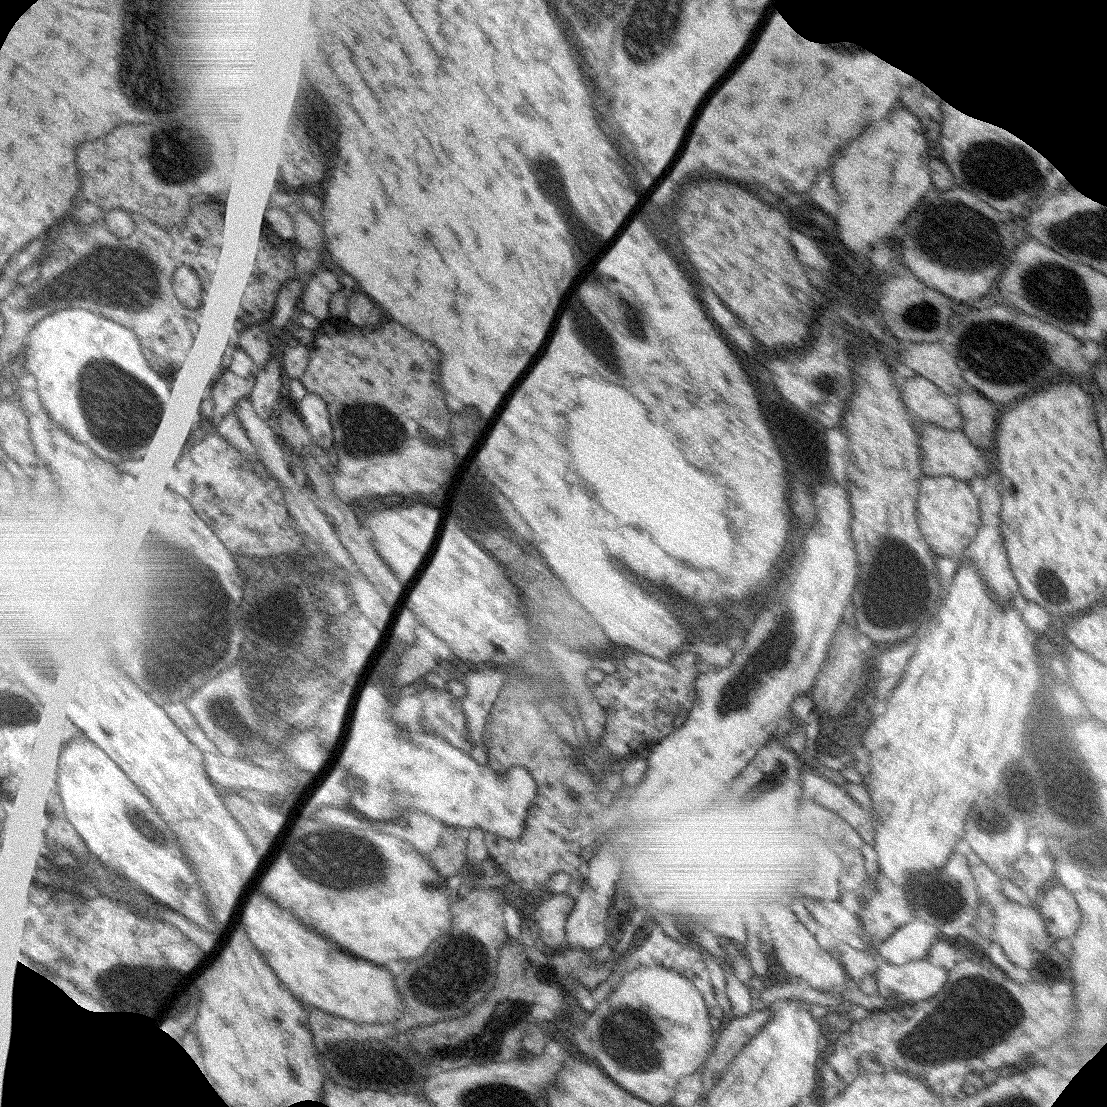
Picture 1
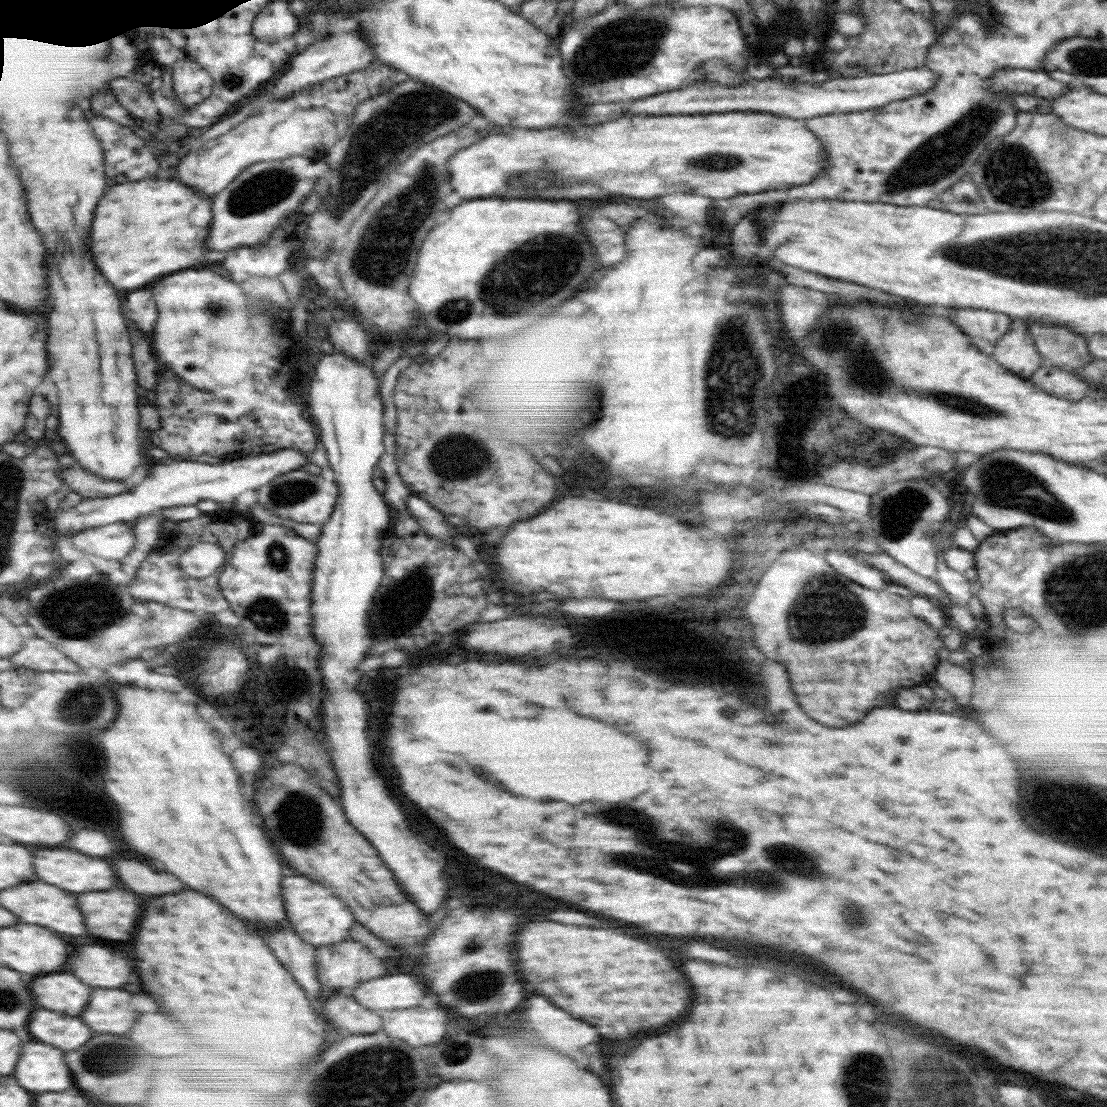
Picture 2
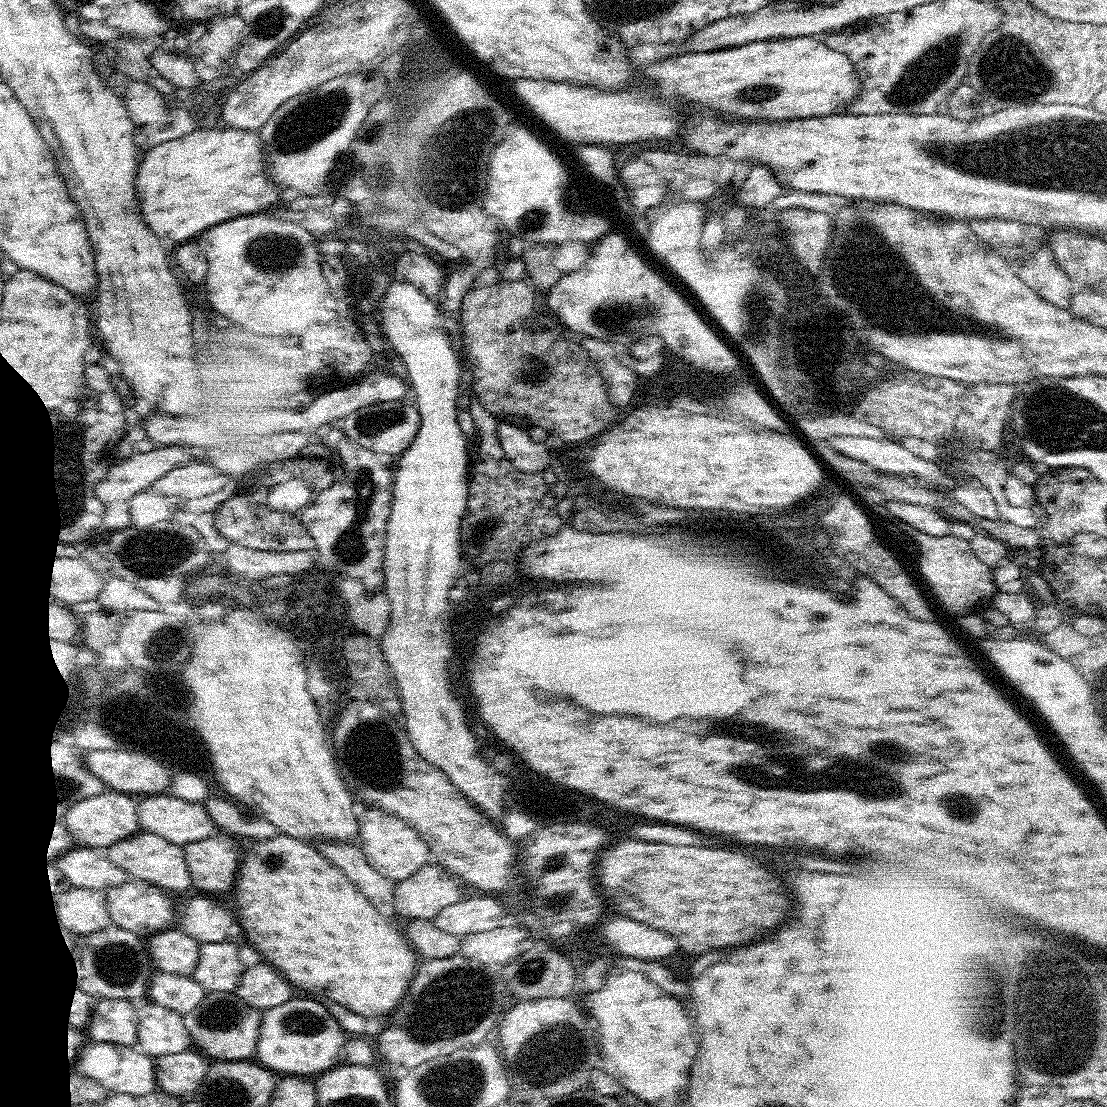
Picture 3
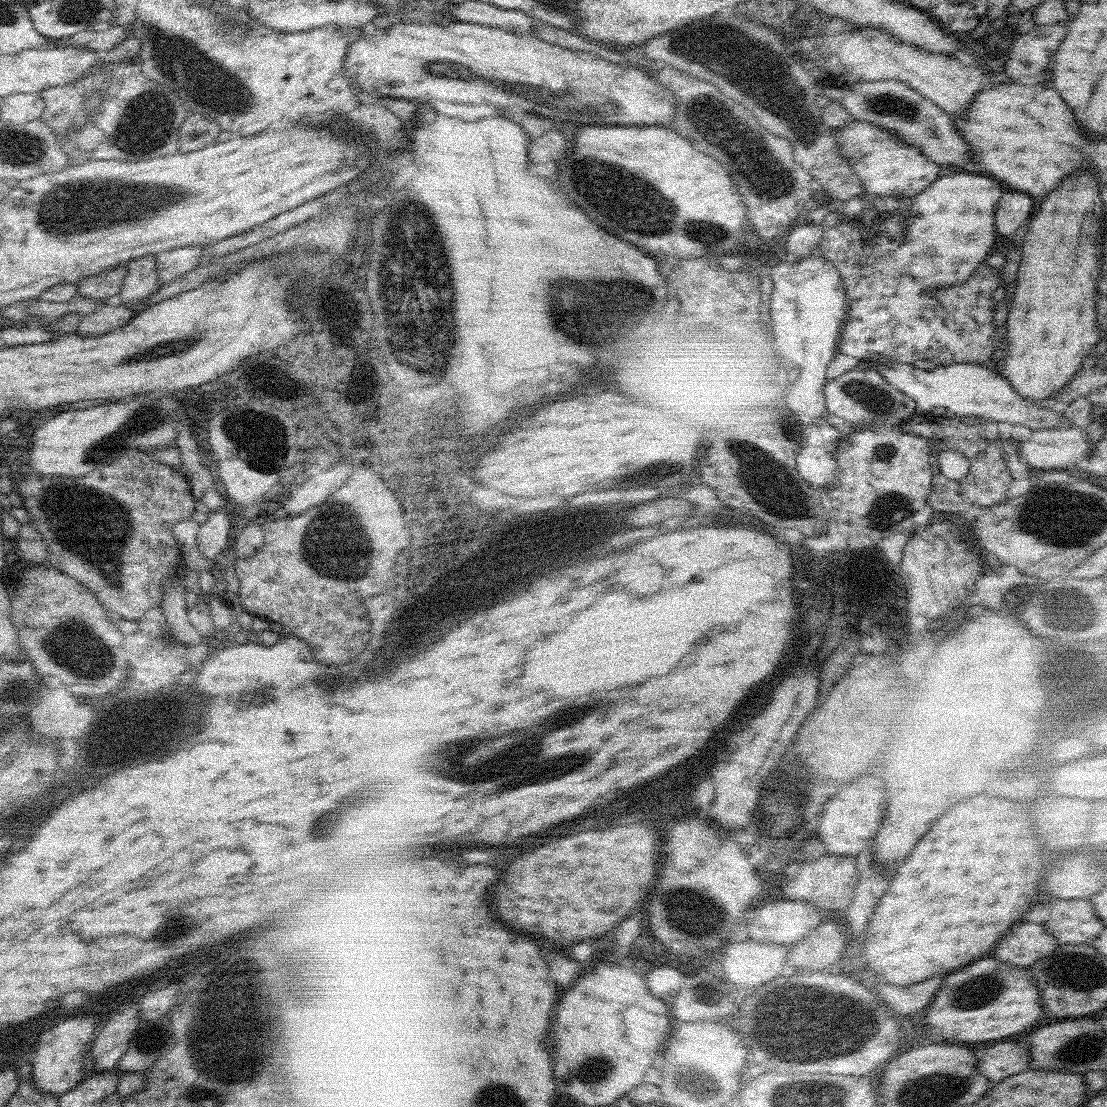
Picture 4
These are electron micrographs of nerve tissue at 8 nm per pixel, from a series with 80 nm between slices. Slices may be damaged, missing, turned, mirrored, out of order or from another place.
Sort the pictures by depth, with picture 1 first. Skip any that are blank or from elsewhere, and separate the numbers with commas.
1, 3, 2, 4

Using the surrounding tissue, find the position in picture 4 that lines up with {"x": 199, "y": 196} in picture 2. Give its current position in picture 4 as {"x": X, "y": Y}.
{"x": 955, "y": 99}

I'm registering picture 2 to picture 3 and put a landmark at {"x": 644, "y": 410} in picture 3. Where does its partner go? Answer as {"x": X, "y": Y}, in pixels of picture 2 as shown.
{"x": 577, "y": 499}

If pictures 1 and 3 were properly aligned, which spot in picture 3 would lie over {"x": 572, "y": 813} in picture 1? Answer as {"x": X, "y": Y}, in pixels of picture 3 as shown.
{"x": 484, "y": 371}

